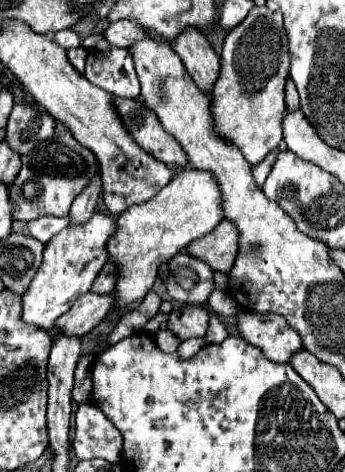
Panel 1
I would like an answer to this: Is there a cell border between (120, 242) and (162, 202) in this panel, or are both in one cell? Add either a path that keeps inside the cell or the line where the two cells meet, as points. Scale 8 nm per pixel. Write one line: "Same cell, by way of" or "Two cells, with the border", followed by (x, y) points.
Same cell, by way of (124, 242)

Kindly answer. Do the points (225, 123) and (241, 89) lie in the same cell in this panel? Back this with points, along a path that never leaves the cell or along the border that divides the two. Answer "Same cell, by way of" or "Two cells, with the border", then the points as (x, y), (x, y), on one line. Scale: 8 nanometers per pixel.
Same cell, by way of (229, 103)

